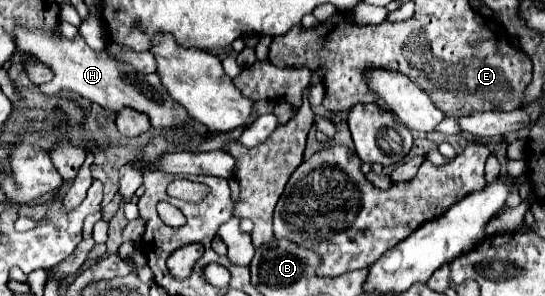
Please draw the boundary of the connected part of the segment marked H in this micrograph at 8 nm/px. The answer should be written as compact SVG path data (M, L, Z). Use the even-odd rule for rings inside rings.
M19 29L17 47L27 53L33 53L37 59L47 63L55 71L55 79L51 83L39 87L41 93L47 97L53 97L55 93L69 89L111 111L119 111L123 107L133 107L133 109L147 113L151 119L151 125L159 131L171 129L177 123L183 123L183 119L187 119L187 111L179 103L171 101L171 97L163 89L157 75L141 75L141 73L133 71L129 65L123 65L123 63L119 65L117 61L111 61L107 57L107 51L97 55L95 51L91 51L87 47L83 37L79 37L79 35L73 41L69 41L65 37L59 37L59 39L49 37L45 31L39 31L39 29L37 31Z

